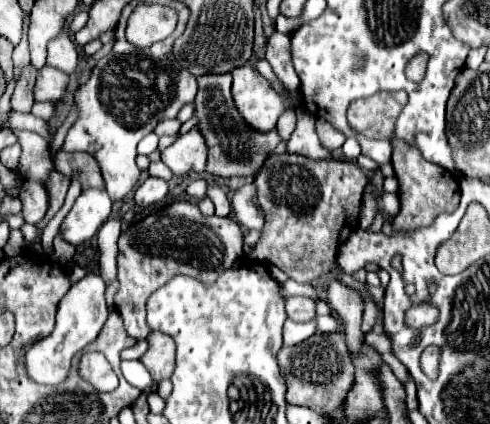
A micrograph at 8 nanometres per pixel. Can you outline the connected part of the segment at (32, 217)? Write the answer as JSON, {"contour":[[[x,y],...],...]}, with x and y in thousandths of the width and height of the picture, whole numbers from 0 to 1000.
{"contour":[[[49,425],[45,453],[41,453],[41,476],[45,476],[45,509],[53,524],[73,528],[78,519],[90,514],[94,491],[98,491],[98,462],[82,429]]]}

